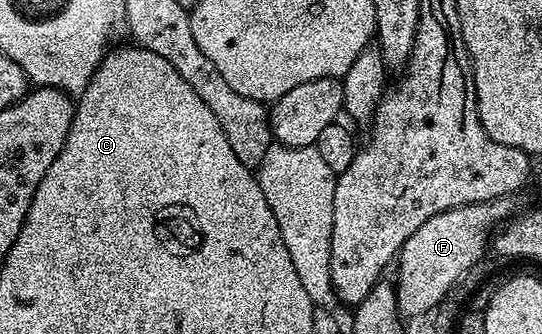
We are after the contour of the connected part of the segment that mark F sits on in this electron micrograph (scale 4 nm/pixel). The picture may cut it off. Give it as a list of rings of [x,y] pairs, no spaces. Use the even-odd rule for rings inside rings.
[[[498,197],[492,201],[478,201],[441,211],[417,227],[409,239],[405,239],[397,258],[399,281],[395,285],[399,311],[404,318],[419,317],[422,313],[430,314],[438,309],[453,283],[461,279],[474,264],[484,260],[483,252],[489,249],[497,226],[512,216],[511,203],[511,197]]]

